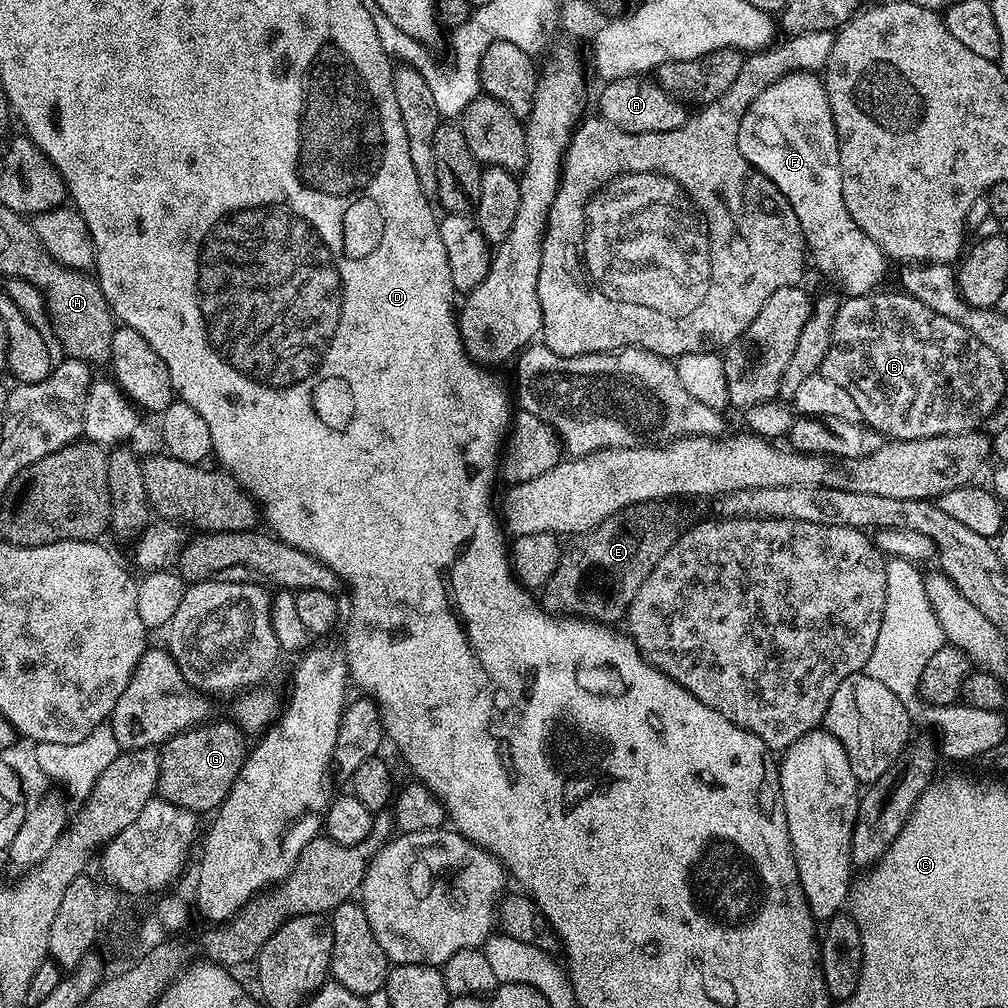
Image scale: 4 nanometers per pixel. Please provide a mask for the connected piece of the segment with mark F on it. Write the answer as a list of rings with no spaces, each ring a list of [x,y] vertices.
[[[788,72],[778,82],[774,82],[746,110],[742,122],[738,126],[738,150],[742,150],[742,158],[750,162],[757,172],[762,173],[788,199],[794,214],[804,231],[804,243],[807,251],[816,259],[816,264],[828,276],[833,276],[848,296],[867,296],[881,287],[884,275],[888,272],[890,261],[884,252],[850,218],[850,210],[846,210],[846,198],[842,198],[842,162],[840,147],[836,137],[836,127],[832,121],[832,111],[828,95],[824,89],[824,81],[815,72]]]

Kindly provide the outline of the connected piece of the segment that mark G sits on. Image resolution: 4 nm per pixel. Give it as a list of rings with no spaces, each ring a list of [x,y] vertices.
[[[231,719],[205,722],[194,728],[186,728],[176,736],[164,741],[159,749],[158,770],[159,799],[179,808],[188,808],[197,814],[212,814],[228,796],[238,778],[244,757],[249,751],[249,741],[244,729]]]

